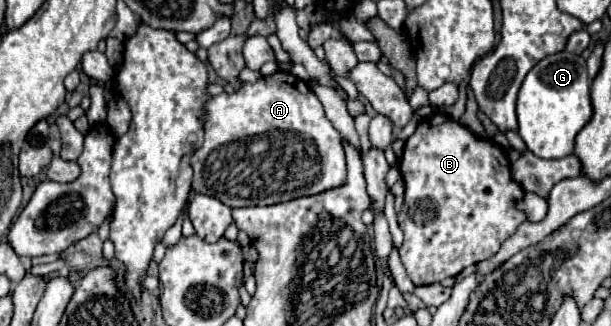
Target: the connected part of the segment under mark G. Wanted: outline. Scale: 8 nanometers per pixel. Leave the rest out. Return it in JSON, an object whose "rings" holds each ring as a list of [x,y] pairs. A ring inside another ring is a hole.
{"rings":[[[569,51],[547,55],[527,73],[517,97],[517,131],[533,155],[543,159],[571,155],[575,135],[591,121],[591,117],[593,105],[589,97],[589,77],[581,55]]]}

